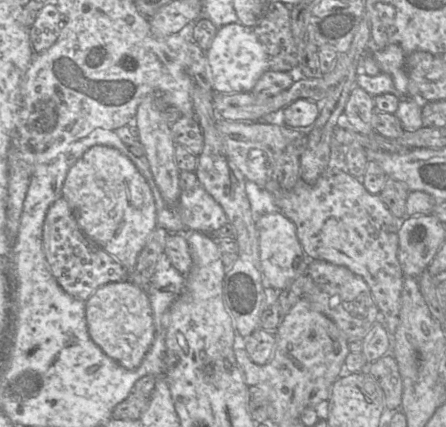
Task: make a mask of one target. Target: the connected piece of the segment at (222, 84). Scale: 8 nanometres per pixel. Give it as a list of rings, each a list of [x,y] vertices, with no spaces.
[[[231,23],[219,28],[205,53],[211,69],[214,93],[251,92],[260,77],[269,70],[269,57],[253,28],[240,23]]]

